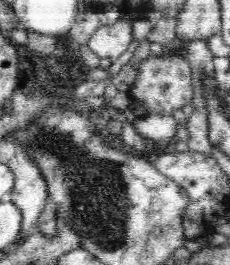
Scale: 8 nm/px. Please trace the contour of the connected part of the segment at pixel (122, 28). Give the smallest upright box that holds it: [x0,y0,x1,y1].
[88,17,133,58]

